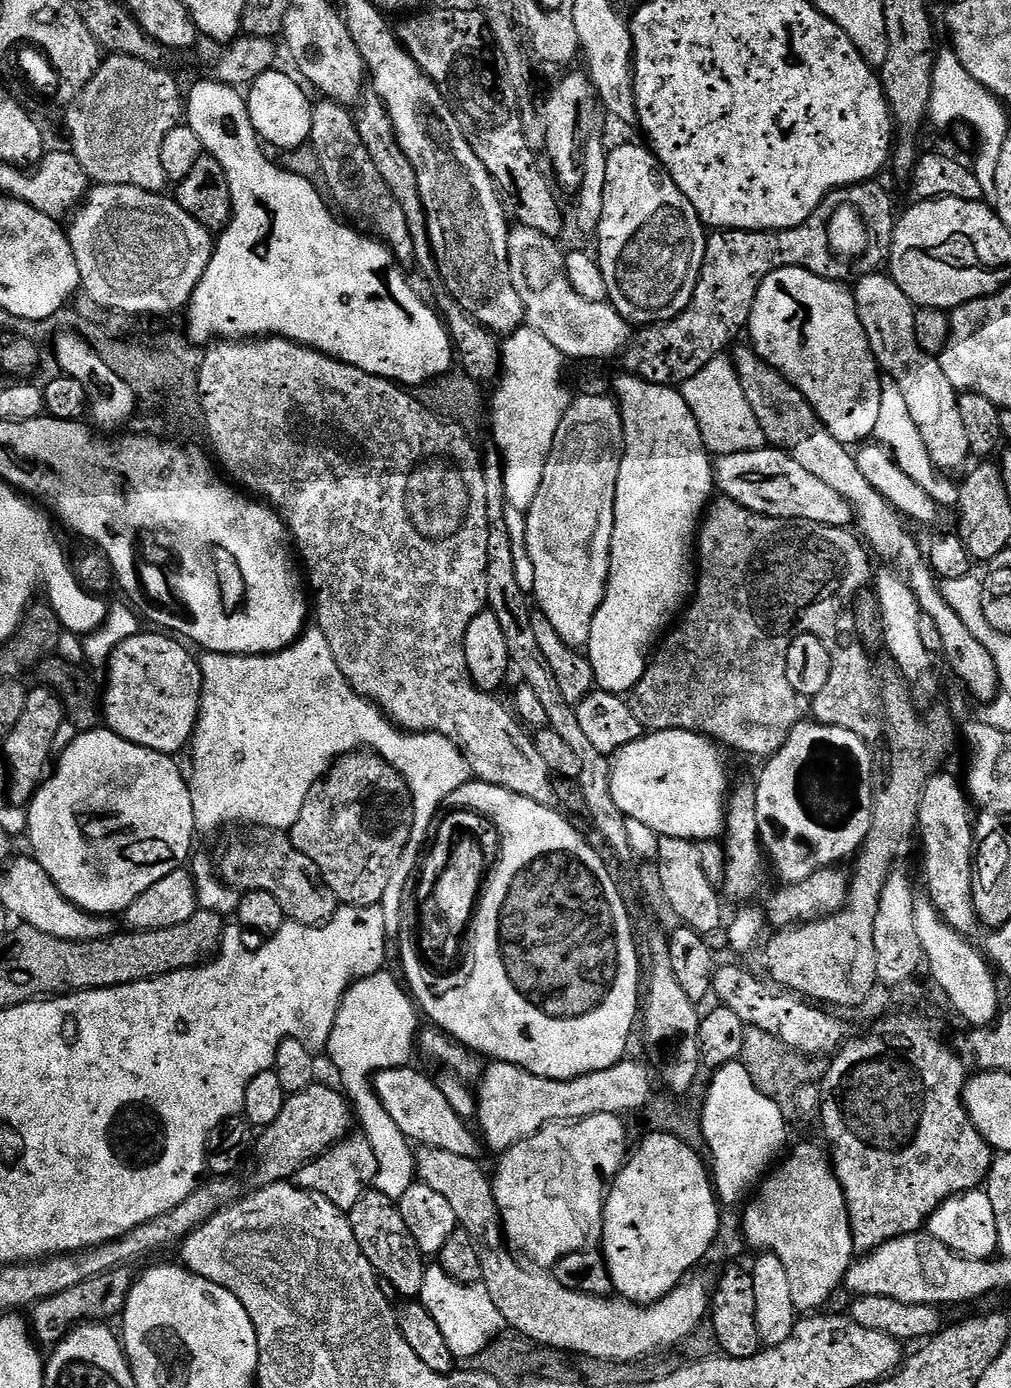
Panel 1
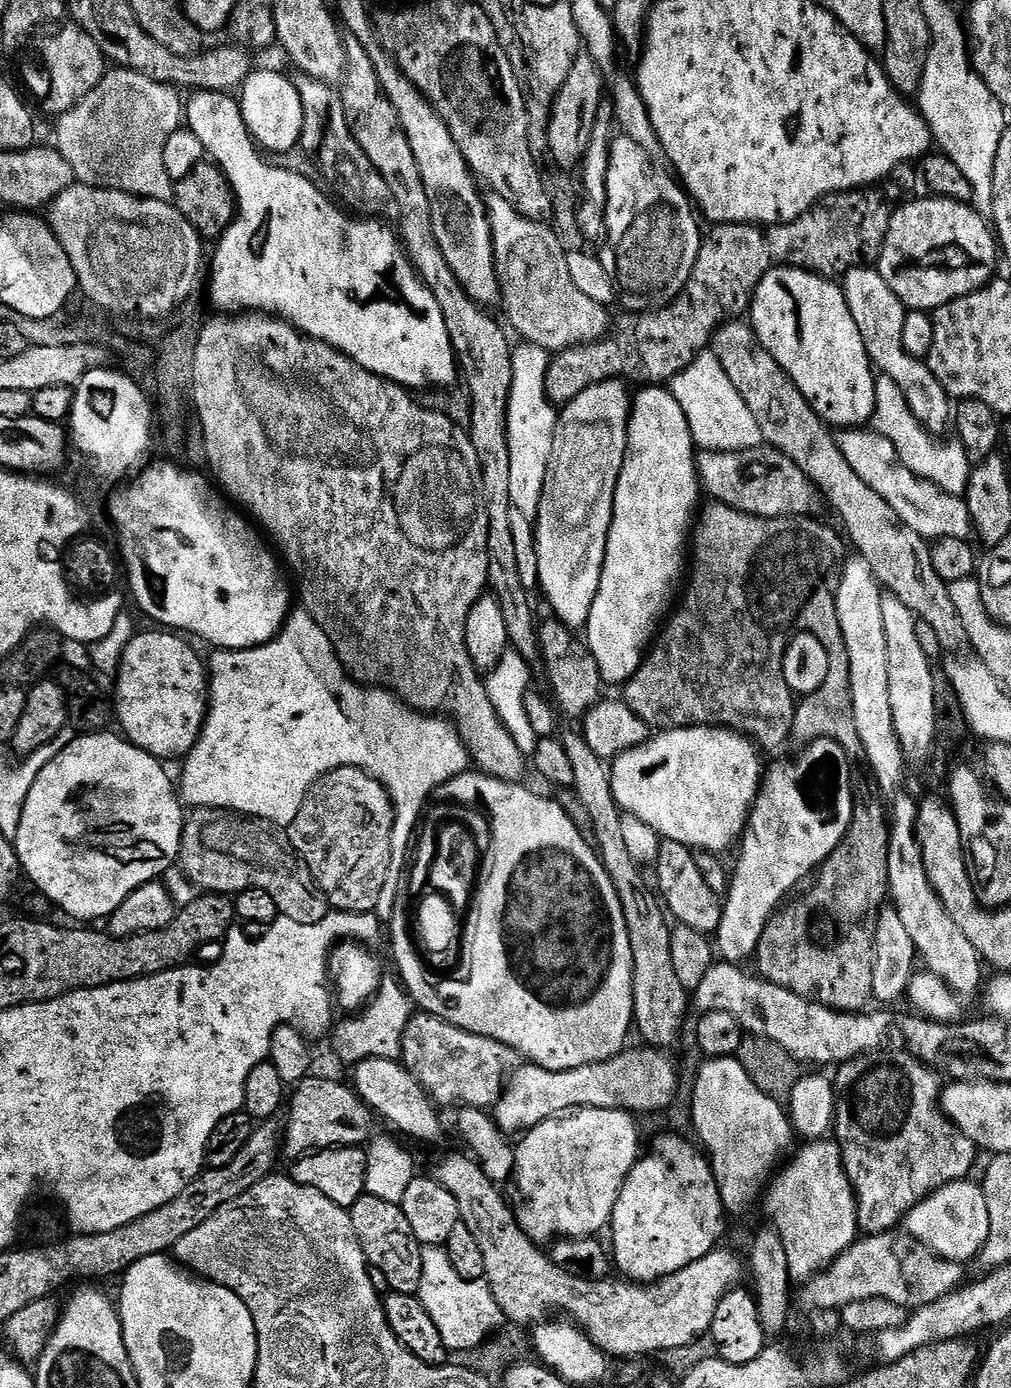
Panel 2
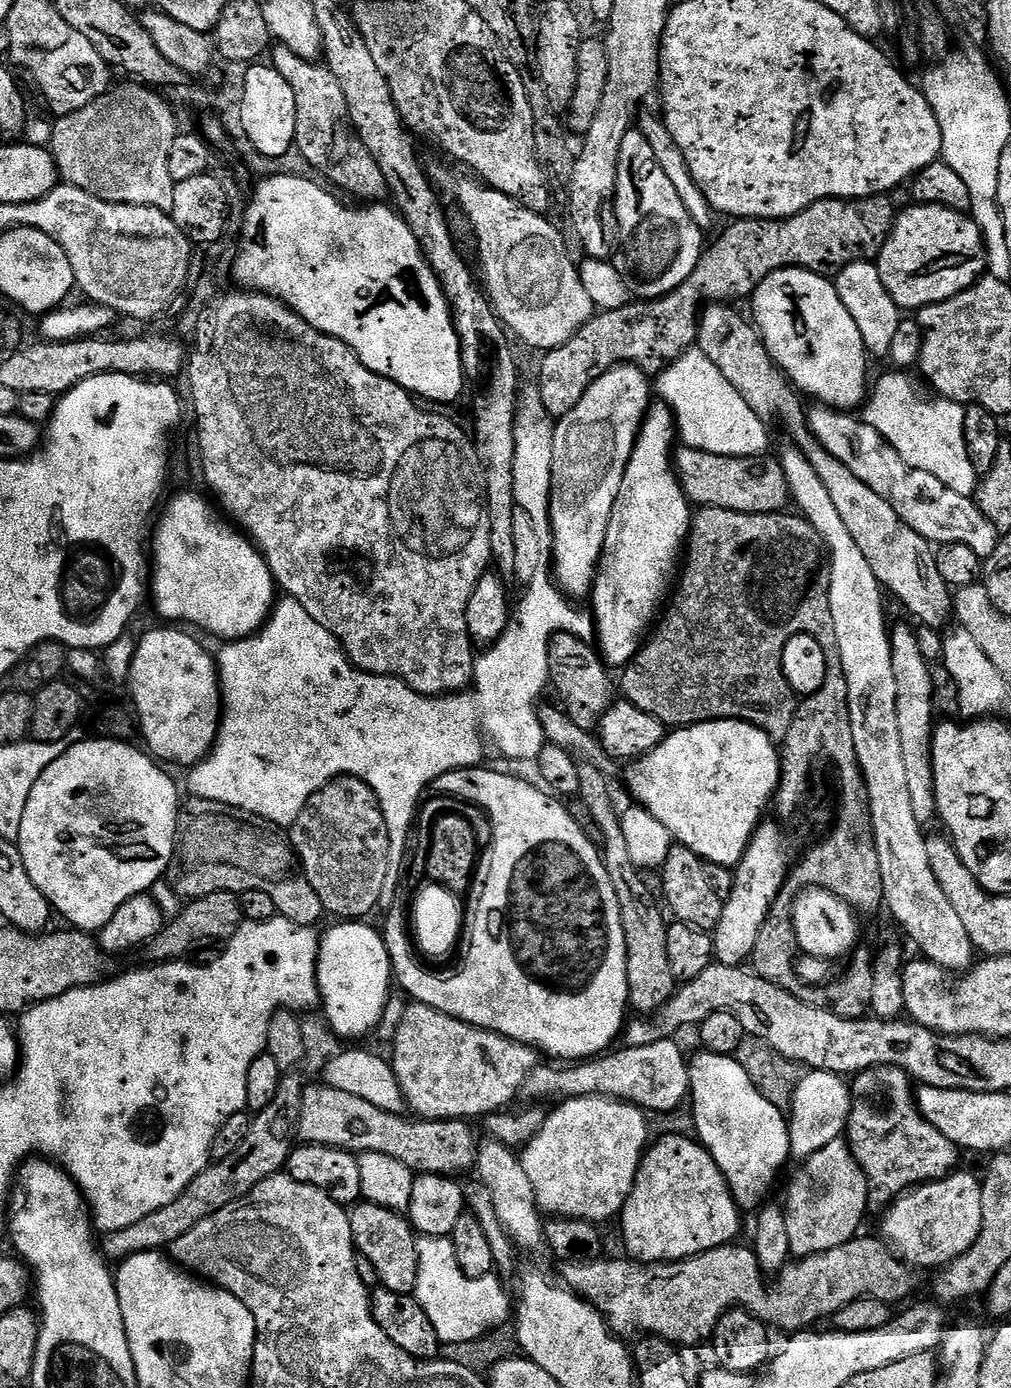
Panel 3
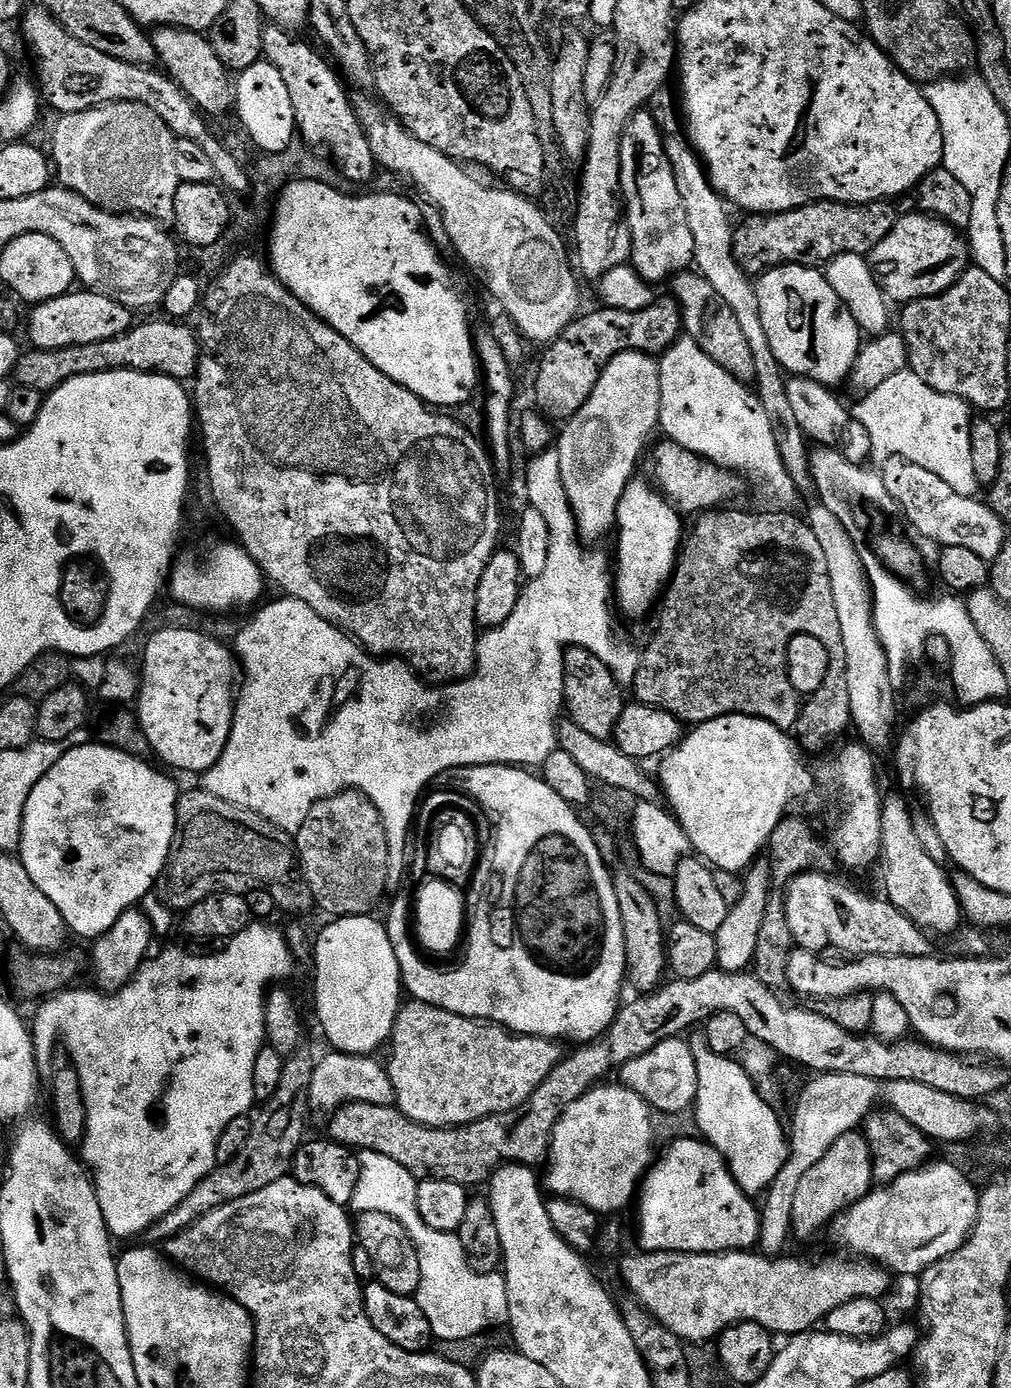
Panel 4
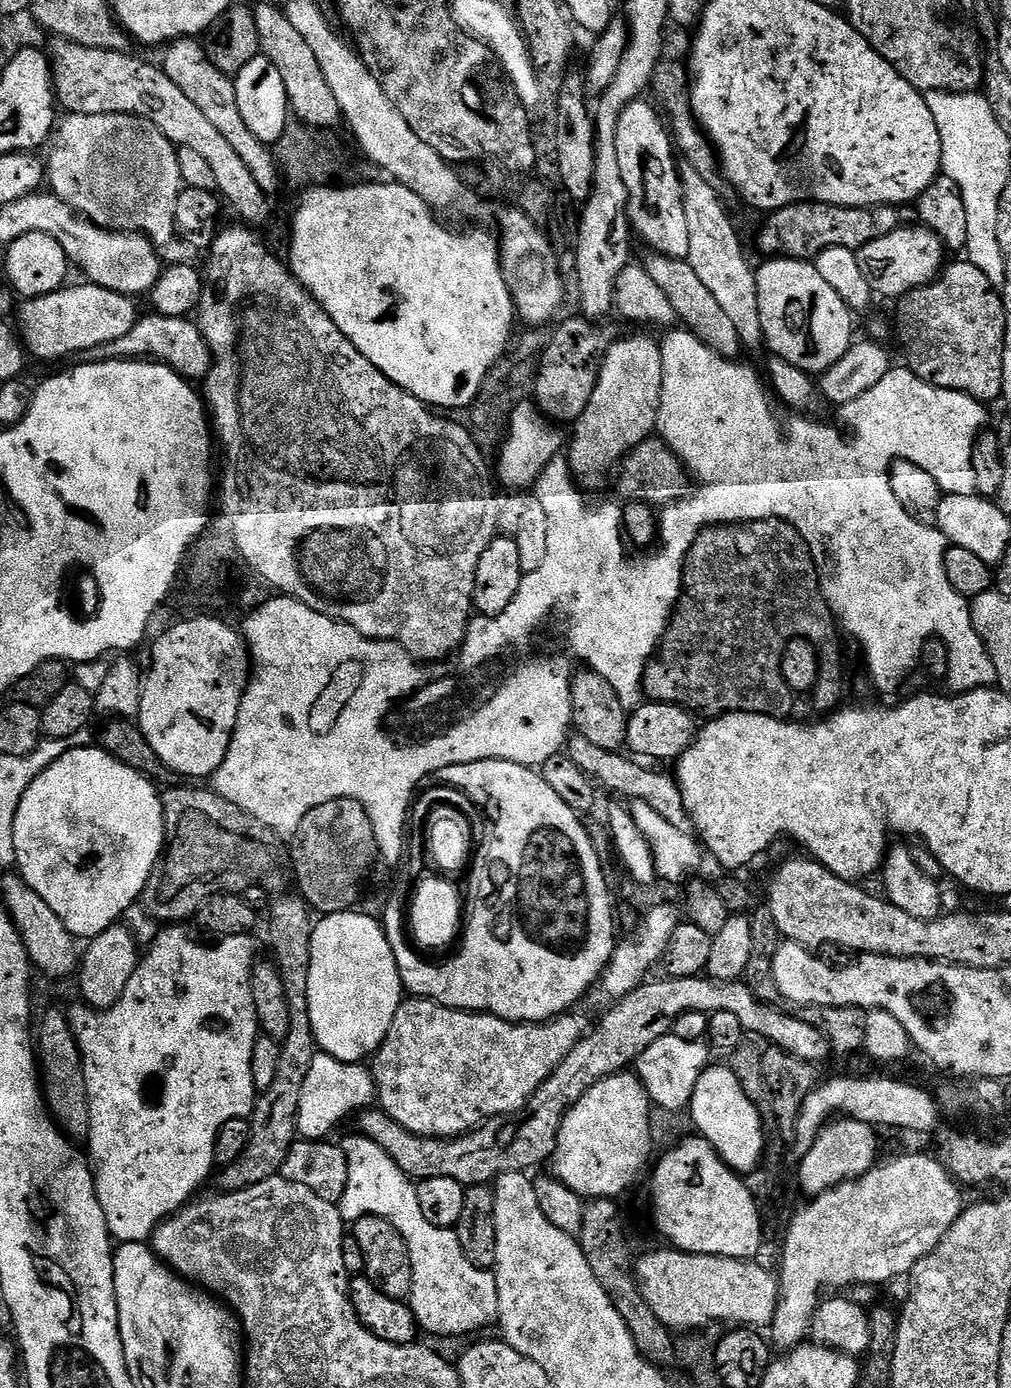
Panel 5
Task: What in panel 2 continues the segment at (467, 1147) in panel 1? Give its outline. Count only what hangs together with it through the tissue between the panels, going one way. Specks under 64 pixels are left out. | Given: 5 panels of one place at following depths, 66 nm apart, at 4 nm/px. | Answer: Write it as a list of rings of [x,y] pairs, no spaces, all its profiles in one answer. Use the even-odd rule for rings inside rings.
[[[374,1057],[355,1065],[356,1072],[350,1079],[351,1087],[363,1098],[364,1103],[388,1124],[416,1140],[436,1140],[440,1136],[440,1116],[437,1105],[430,1102],[423,1088],[408,1073],[399,1059],[383,1060]]]

